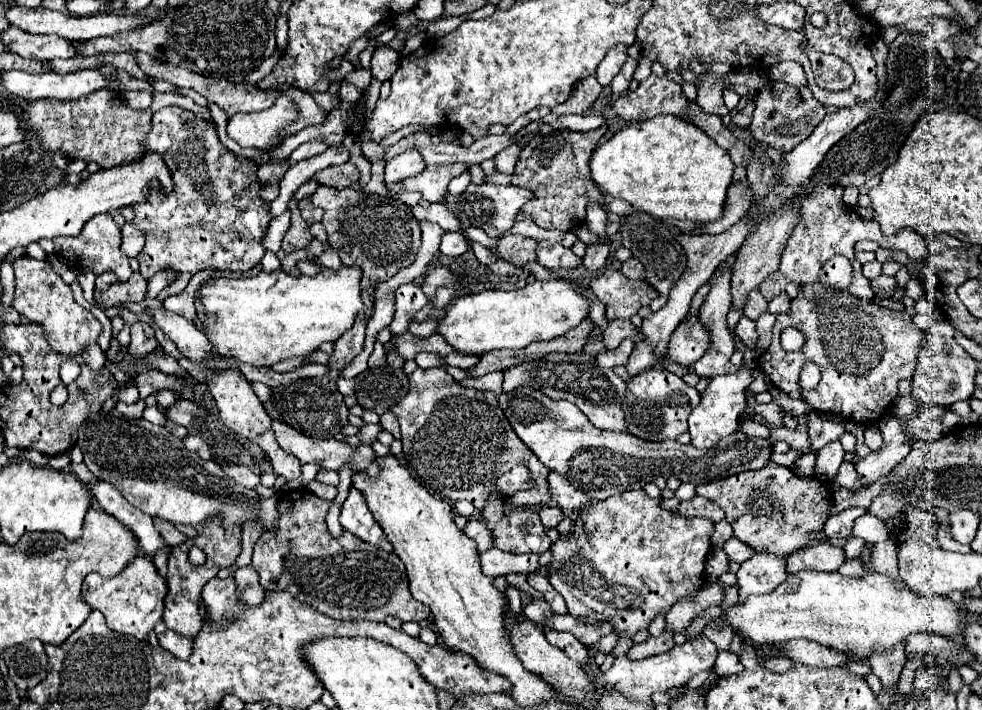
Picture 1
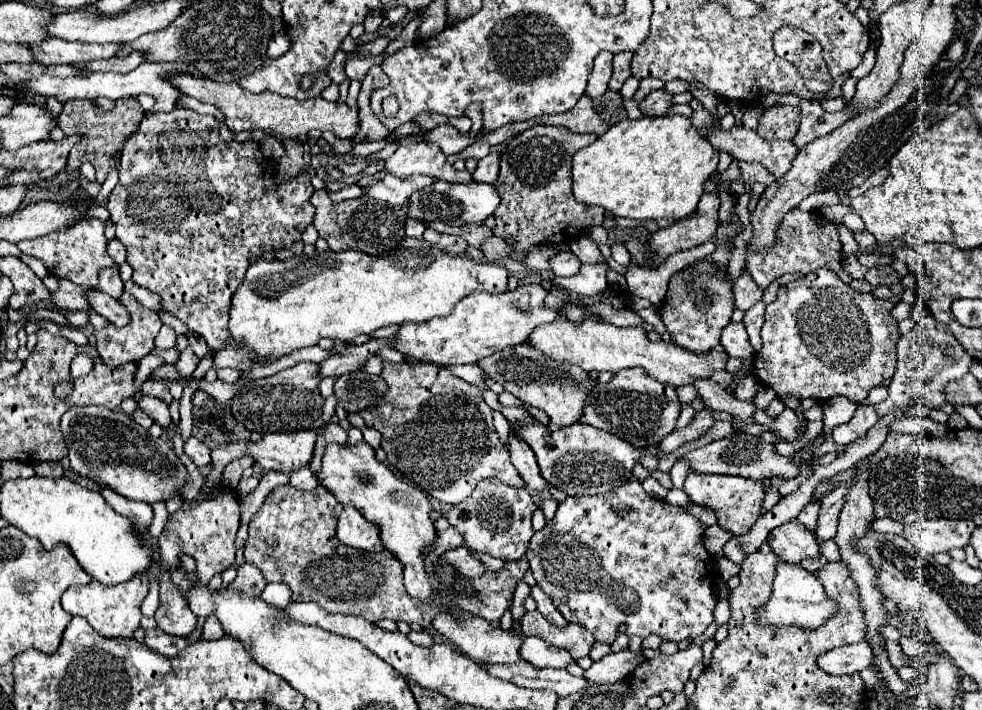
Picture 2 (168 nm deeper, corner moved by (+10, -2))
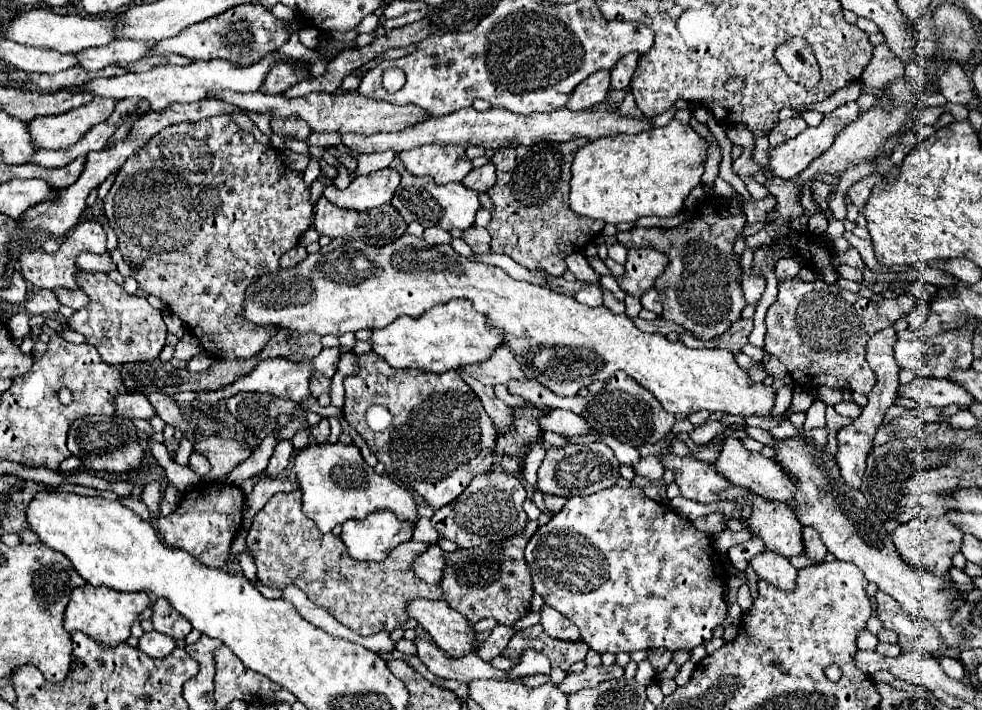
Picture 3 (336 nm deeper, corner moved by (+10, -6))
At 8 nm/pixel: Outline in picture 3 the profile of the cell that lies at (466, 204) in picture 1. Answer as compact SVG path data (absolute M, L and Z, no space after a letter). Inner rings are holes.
M398 154L392 160L390 168L398 170L402 180L400 180L400 190L396 190L396 194L392 196L392 206L402 214L402 218L410 224L410 222L420 222L424 228L428 226L438 226L444 230L452 230L452 228L460 228L466 230L474 224L474 214L480 208L480 200L478 200L478 192L468 190L466 186L462 186L460 182L450 182L446 186L438 186L432 178L428 176L414 176L408 174L404 170L404 164L400 162Z

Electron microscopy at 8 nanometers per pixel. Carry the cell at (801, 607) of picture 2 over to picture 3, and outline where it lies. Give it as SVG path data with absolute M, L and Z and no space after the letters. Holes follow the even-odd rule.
M762 552L750 560L750 568L758 574L758 578L772 582L774 586L782 590L794 590L796 588L796 568L788 562L788 558L776 554L776 552Z

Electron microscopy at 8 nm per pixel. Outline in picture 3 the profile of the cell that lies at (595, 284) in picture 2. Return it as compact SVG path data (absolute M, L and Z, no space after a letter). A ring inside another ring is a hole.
M588 284L580 292L576 292L574 298L586 306L602 306L602 292L600 292L598 284Z

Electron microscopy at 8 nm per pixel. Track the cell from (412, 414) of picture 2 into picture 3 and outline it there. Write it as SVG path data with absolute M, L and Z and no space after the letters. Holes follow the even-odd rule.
M374 352L356 354L356 358L360 370L356 374L346 376L344 380L346 402L342 414L344 420L366 440L372 454L386 466L388 476L416 490L432 510L438 510L452 502L456 496L460 496L476 474L492 470L494 462L498 460L492 450L496 438L492 420L480 406L480 398L476 398L476 394L472 394L464 380L460 380L456 370L448 370L448 374L428 374L422 370L396 370ZM374 404L386 406L392 414L392 424L384 432L372 432L364 420L366 410Z

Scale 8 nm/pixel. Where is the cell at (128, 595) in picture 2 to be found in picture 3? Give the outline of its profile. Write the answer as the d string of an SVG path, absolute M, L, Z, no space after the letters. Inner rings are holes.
M88 586L76 588L70 596L66 616L64 616L64 628L74 632L90 634L96 642L106 646L118 646L120 642L126 642L130 636L130 626L138 618L138 614L148 608L150 598L146 592L118 592L106 586Z

